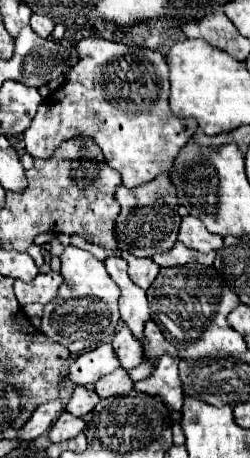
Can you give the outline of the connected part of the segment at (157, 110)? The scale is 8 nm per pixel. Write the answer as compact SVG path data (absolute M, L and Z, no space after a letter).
M95 36L83 38L77 50L81 58L67 74L67 82L41 102L31 126L23 132L25 150L33 158L49 158L65 138L89 134L103 150L107 164L121 174L127 188L137 188L171 170L179 150L197 132L197 122L193 118L177 118L169 110L165 56Z

